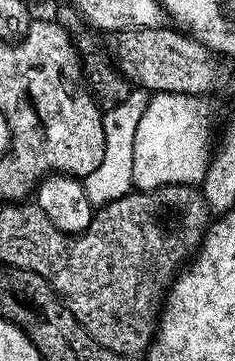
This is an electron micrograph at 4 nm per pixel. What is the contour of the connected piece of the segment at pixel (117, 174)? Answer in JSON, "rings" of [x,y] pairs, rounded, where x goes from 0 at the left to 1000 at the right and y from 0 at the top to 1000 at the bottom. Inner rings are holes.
{"rings":[[[562,247],[562,255],[532,271],[528,285],[498,291],[434,313],[434,355],[443,357],[447,413],[430,452],[396,476],[349,496],[366,540],[391,573],[455,571],[481,554],[511,551],[562,529],[566,504],[566,418],[579,388],[583,349],[600,338],[600,321],[617,316],[643,266],[630,252]]]}

